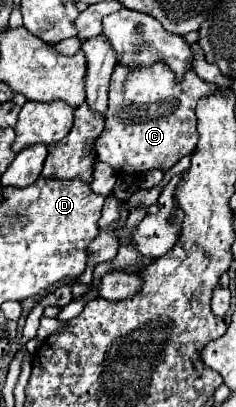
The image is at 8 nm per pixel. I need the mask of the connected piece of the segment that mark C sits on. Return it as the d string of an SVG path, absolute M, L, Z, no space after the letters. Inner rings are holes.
M116 64L110 80L110 102L104 120L104 130L98 138L96 152L98 158L114 168L114 172L122 178L140 176L148 170L160 168L170 170L182 156L188 156L196 150L198 132L196 132L196 106L204 96L218 92L216 84L204 82L196 76L196 72L188 72L182 84L174 84L174 74L166 68L166 64L154 64L150 68L136 68L134 72L126 72L120 64Z

